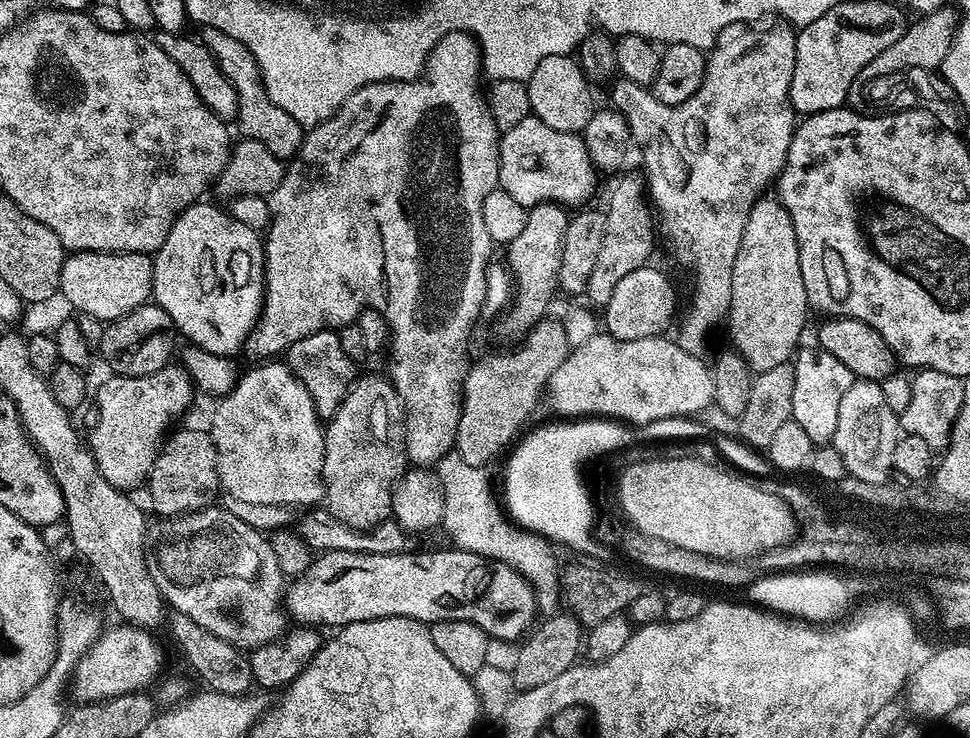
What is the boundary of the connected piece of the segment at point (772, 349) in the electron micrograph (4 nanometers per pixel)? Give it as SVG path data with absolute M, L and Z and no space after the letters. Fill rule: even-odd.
M771 199L756 200L746 218L742 246L738 246L738 258L734 258L732 267L730 306L726 317L731 347L753 373L789 363L801 343L804 323L810 317L802 266L798 262L794 222L790 222L790 214L786 214L779 199Z

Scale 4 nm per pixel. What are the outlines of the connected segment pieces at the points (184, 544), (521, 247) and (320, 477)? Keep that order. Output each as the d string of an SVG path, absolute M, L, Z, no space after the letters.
M209 506L183 516L168 518L163 524L164 529L156 540L156 549L148 552L148 572L171 611L181 612L202 626L203 630L241 650L261 648L284 635L290 624L282 607L286 577L278 566L278 559L265 533L246 526L242 518L234 518L234 514L222 506Z
M536 204L528 209L522 234L518 234L518 238L514 238L514 242L507 245L506 267L512 273L514 299L510 311L503 317L505 320L500 324L502 335L523 337L538 321L549 315L548 307L552 304L552 295L557 295L558 292L558 266L562 266L562 238L566 234L569 219L569 209L563 204Z
M260 362L248 373L237 379L236 385L228 391L228 395L219 401L216 413L212 416L212 428L210 435L214 446L218 450L218 474L220 475L219 487L225 493L234 498L242 498L242 502L254 502L258 506L282 506L291 510L308 510L319 505L324 500L324 430L322 417L316 413L314 402L306 390L306 386L293 374L284 362Z

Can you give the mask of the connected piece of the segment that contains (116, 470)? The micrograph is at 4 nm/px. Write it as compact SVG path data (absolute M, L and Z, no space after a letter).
M170 362L162 370L145 376L117 376L107 377L100 384L100 389L95 389L94 402L100 411L98 426L90 430L90 447L102 474L110 482L110 486L121 490L133 490L145 483L151 474L151 468L156 461L156 454L162 447L168 427L175 416L180 416L192 404L194 385L190 374L179 363Z

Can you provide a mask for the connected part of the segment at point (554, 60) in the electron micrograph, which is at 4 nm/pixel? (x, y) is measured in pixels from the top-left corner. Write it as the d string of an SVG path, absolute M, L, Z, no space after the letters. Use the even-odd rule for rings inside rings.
M550 54L550 58L542 58L542 62L534 66L534 74L530 74L526 83L533 116L546 122L546 126L553 130L583 133L586 122L590 122L592 117L594 103L592 104L593 85L581 70L579 59L571 55Z

